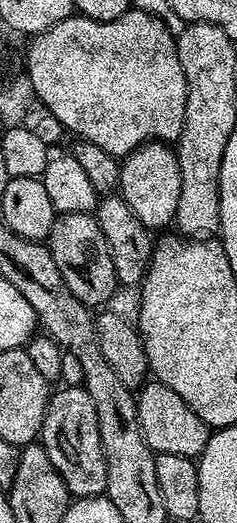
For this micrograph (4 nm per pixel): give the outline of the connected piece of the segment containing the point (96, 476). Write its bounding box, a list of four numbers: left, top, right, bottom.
[41,386,107,499]

